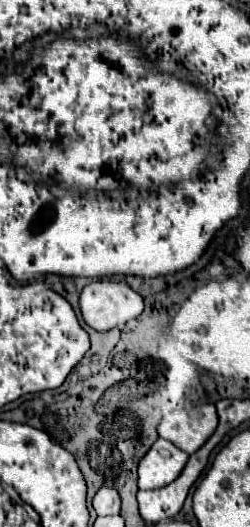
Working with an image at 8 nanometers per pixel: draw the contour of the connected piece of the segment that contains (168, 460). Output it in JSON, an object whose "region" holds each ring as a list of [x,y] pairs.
{"region":[[[158,438],[138,464],[138,488],[152,490],[174,482],[188,462],[188,454],[172,442]]]}

